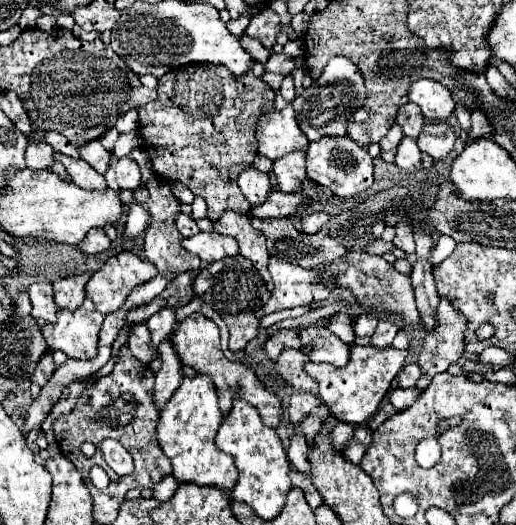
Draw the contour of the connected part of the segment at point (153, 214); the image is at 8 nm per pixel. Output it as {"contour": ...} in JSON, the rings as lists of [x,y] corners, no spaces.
{"contour":[[[150,179],[150,181],[144,183],[144,187],[150,193],[150,199],[146,201],[150,221],[148,221],[148,229],[146,229],[146,235],[144,235],[144,253],[146,253],[148,261],[152,261],[158,269],[158,275],[168,277],[168,281],[174,279],[176,275],[184,273],[184,271],[198,269],[200,267],[200,257],[194,257],[192,253],[186,253],[186,249],[182,249],[182,245],[180,245],[180,241],[184,237],[176,229],[174,217],[178,217],[178,213],[182,209],[180,209],[180,201],[170,191],[170,185],[162,179]]]}

